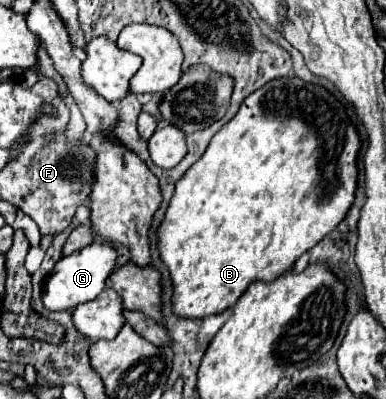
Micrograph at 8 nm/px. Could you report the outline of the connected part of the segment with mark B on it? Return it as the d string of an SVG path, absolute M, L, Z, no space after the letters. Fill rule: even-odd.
M281 77L281 79L269 81L267 85L263 85L255 93L251 93L241 103L241 109L237 111L237 115L213 135L213 139L209 141L201 159L197 159L197 163L193 163L191 169L177 181L173 199L169 201L165 217L157 229L159 257L167 265L169 275L171 275L171 285L173 285L173 297L171 297L173 313L181 319L203 319L209 315L219 315L219 313L227 311L229 307L233 307L251 283L275 281L279 275L291 271L297 257L301 257L317 241L321 241L325 235L329 235L337 227L337 223L341 223L341 219L347 215L347 211L353 203L353 191L355 191L355 181L357 181L355 159L357 159L359 147L361 147L361 141L347 115L347 109L327 89L305 83L297 77L291 77L291 79Z

